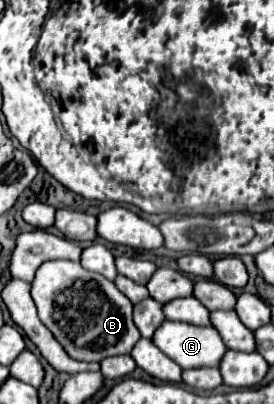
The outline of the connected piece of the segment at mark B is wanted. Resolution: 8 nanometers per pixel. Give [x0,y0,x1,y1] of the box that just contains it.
[31,262,141,362]

